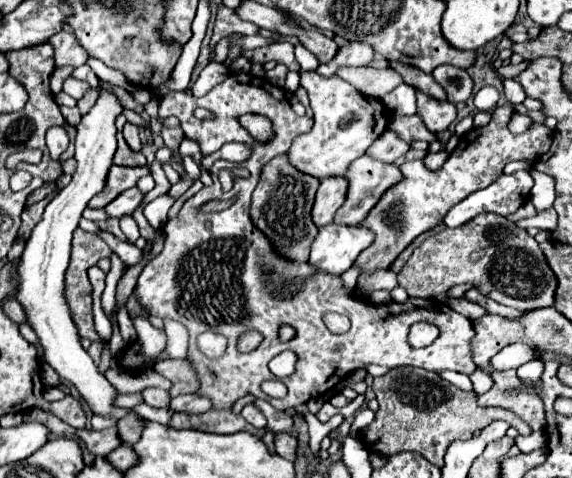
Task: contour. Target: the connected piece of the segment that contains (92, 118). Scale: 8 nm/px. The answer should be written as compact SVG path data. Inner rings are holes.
M101 85L99 99L93 105L93 109L83 115L81 123L77 125L77 139L75 139L75 161L77 169L73 173L73 181L61 189L53 201L45 207L43 219L35 225L29 241L25 243L25 251L21 255L21 265L19 265L19 293L17 301L25 307L29 315L29 323L39 335L39 341L45 349L45 361L59 373L61 379L71 381L81 397L89 403L93 413L101 415L113 415L117 419L123 419L129 409L115 409L113 399L117 391L113 385L97 371L97 365L89 357L89 353L81 347L81 337L77 333L77 327L71 319L69 307L65 303L65 287L63 287L63 277L65 269L69 265L69 255L71 255L71 233L75 231L83 209L87 207L89 199L95 197L97 193L103 191L107 173L111 167L111 159L117 151L117 139L115 139L115 119L125 111L123 103L119 97L113 93L113 89Z

